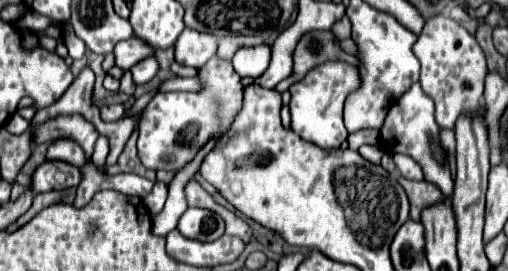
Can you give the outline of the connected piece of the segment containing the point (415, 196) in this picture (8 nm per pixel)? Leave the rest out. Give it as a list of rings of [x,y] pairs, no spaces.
[[[398,178],[400,186],[406,190],[408,194],[408,200],[410,200],[410,218],[412,220],[420,220],[420,210],[434,204],[434,202],[440,202],[444,198],[444,194],[440,194],[440,188],[432,182],[426,182],[426,180],[420,180],[420,182],[412,182],[412,180],[406,180],[406,178]]]

